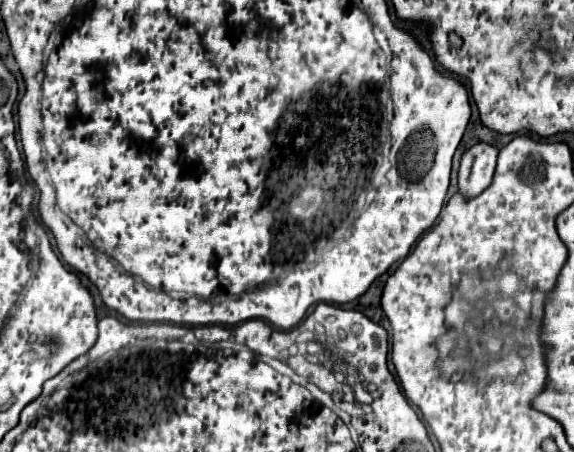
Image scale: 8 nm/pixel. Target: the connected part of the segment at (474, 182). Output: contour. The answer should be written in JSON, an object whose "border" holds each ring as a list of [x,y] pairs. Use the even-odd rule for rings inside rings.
{"border":[[[478,143],[462,155],[458,169],[458,193],[462,197],[476,197],[492,183],[496,155],[498,149],[488,143]]]}

